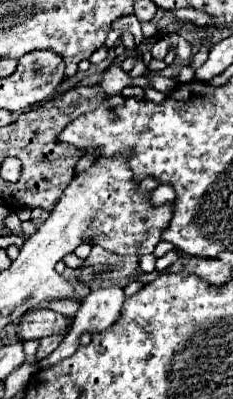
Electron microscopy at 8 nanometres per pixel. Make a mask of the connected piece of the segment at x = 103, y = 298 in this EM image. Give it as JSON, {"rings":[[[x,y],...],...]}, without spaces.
{"rings":[[[105,287],[105,289],[89,293],[81,301],[81,307],[75,315],[75,323],[71,331],[65,335],[61,345],[49,357],[39,361],[39,365],[49,367],[73,355],[79,347],[81,333],[99,333],[111,327],[117,321],[117,317],[121,315],[123,301],[125,301],[125,293],[121,287]]]}

